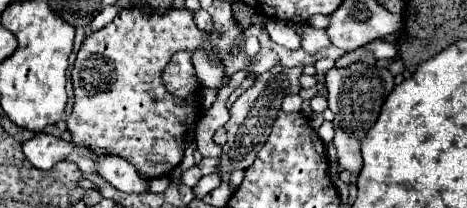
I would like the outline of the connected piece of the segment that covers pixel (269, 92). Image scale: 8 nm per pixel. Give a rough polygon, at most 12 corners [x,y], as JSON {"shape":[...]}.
{"shape":[[296,68],[254,78],[230,108],[220,174],[248,168],[282,100],[300,92]]}

